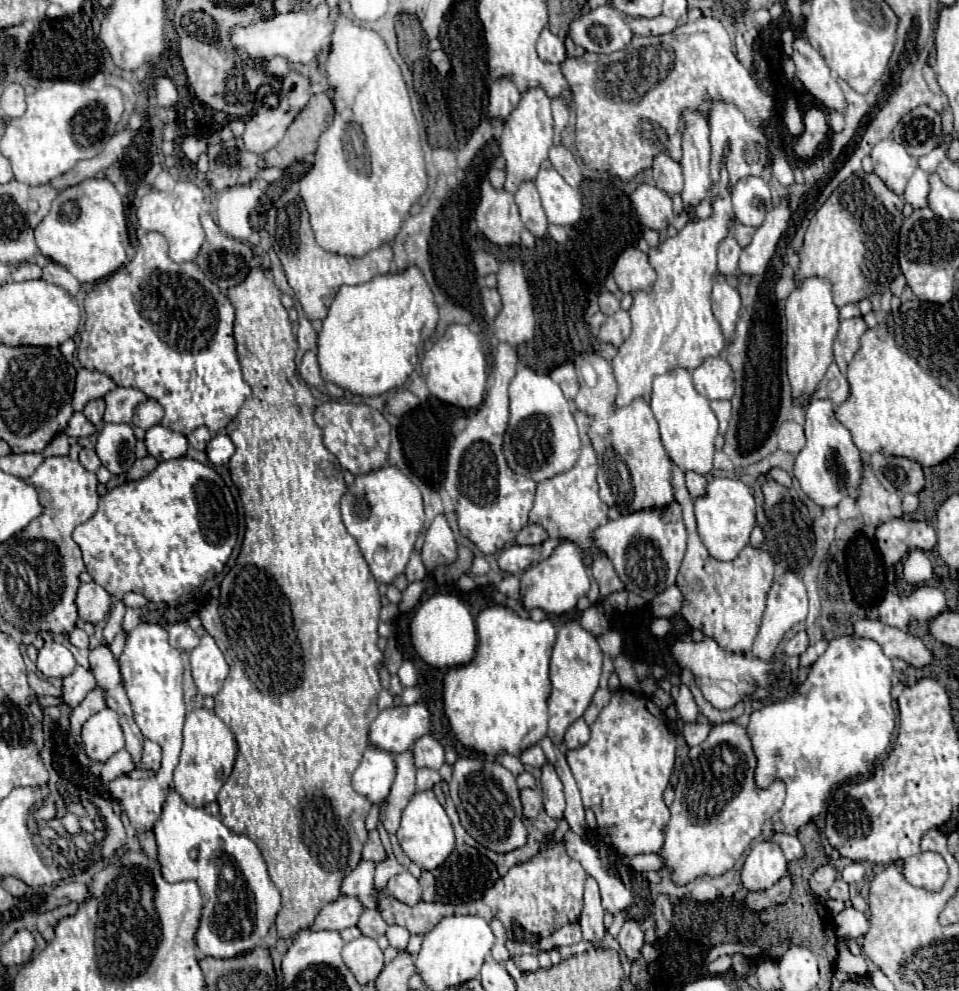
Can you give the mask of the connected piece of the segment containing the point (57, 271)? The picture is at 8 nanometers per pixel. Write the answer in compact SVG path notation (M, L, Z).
M48 263L48 265L44 267L42 279L48 281L48 283L54 283L54 285L58 285L58 287L62 287L62 289L68 291L70 295L78 295L78 291L80 291L78 279L76 279L68 269L64 269L62 265L56 265L56 263Z

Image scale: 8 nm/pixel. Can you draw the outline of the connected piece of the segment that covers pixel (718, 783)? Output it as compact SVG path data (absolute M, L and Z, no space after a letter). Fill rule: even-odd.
M738 723L716 725L704 743L690 747L674 789L676 797L670 805L664 845L658 853L676 885L730 871L744 849L760 835L762 825L782 807L784 783L774 781L768 789L756 789L754 767L756 757L750 737Z

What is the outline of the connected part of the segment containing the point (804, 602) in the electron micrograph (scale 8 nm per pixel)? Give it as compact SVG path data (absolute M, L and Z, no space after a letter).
M786 573L784 577L780 577L768 591L768 601L766 601L766 611L764 611L764 619L760 625L760 631L756 635L754 647L750 651L750 655L754 659L762 659L762 661L770 661L776 653L778 643L782 641L784 633L798 621L804 621L808 613L808 597L806 597L806 589L804 583L800 581L800 577L796 573Z

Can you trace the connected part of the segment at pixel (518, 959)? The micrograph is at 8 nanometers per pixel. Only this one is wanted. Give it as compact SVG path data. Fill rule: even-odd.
M516 955L512 957L512 961L520 967L520 971L536 971L540 967L536 955Z

